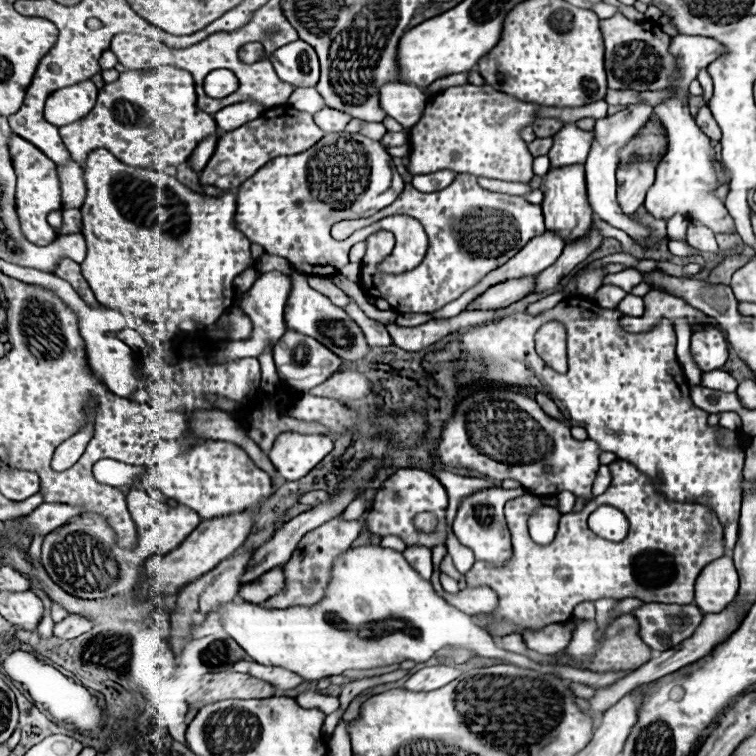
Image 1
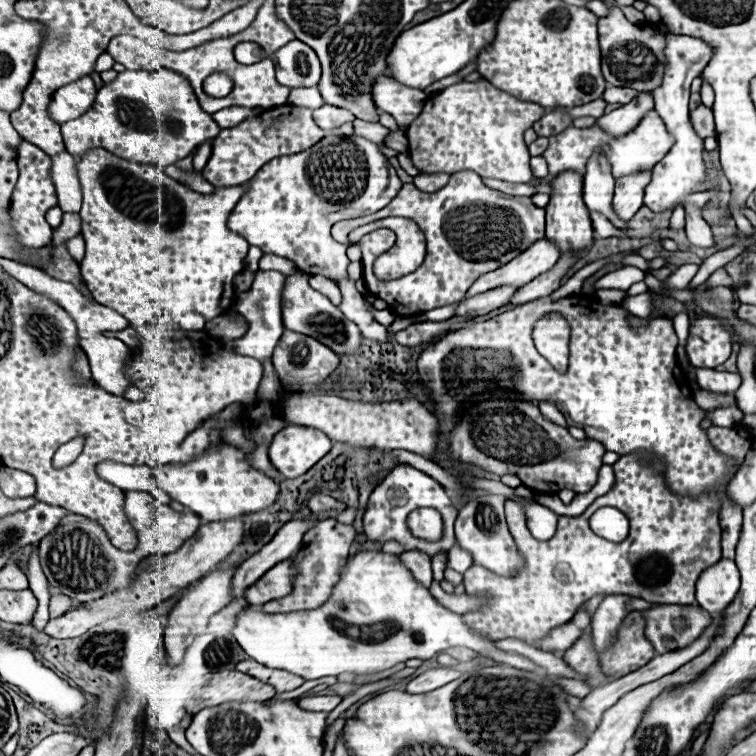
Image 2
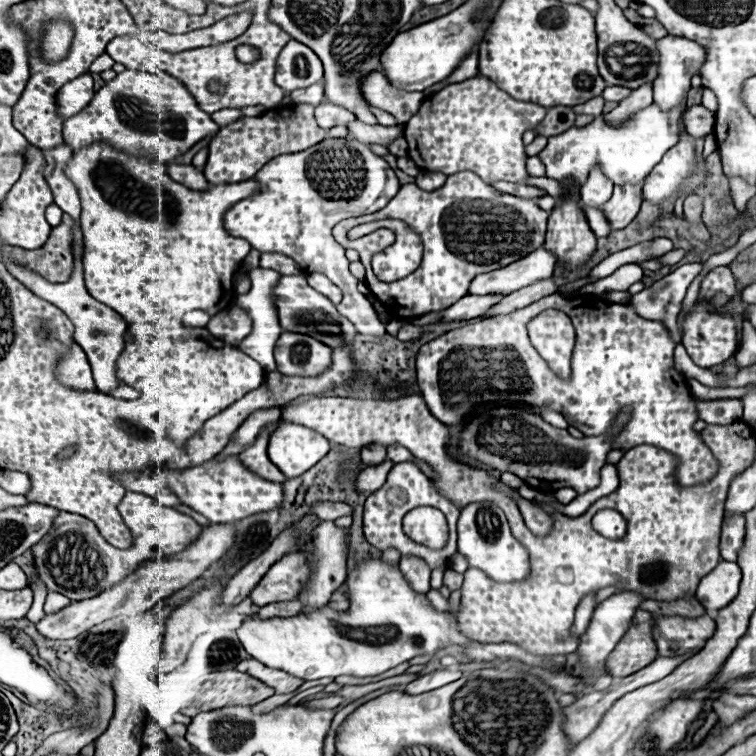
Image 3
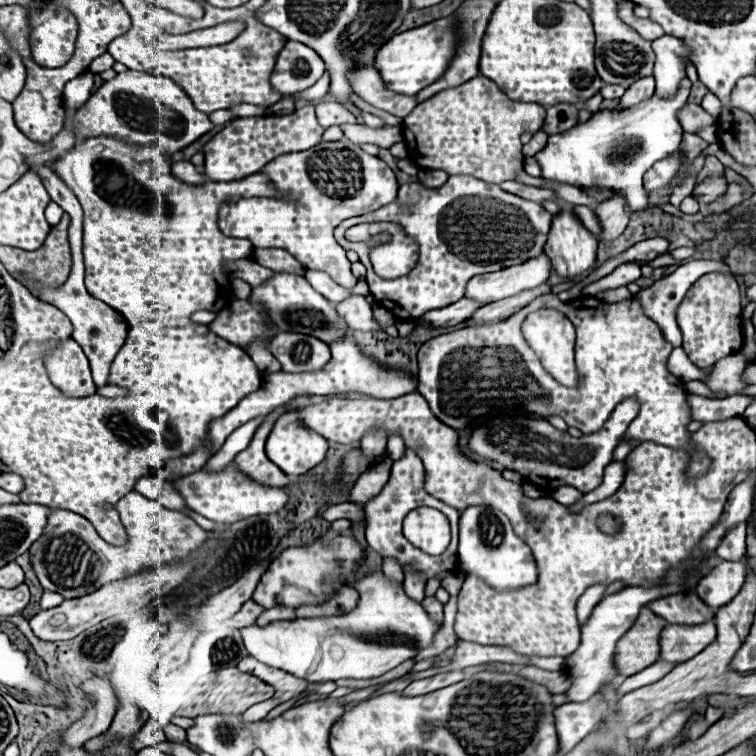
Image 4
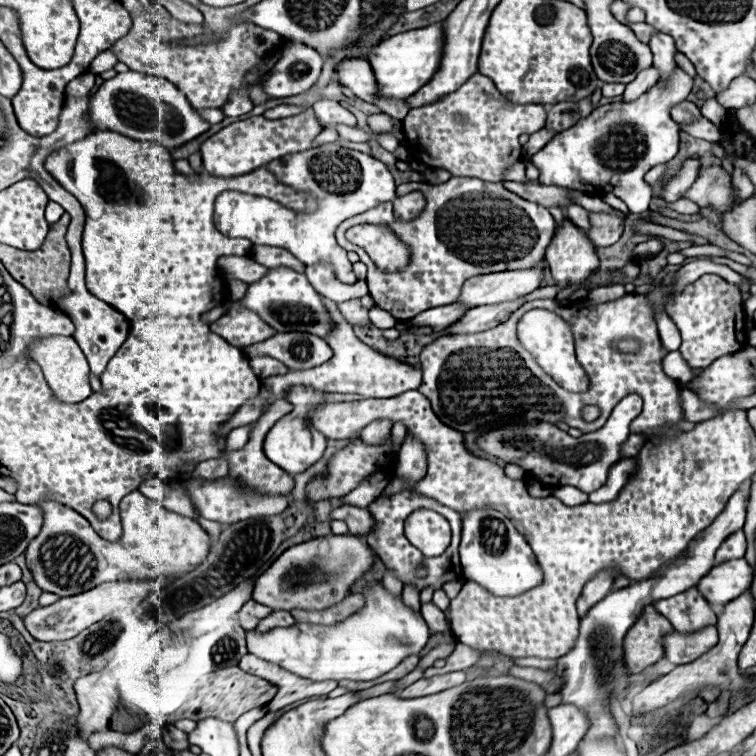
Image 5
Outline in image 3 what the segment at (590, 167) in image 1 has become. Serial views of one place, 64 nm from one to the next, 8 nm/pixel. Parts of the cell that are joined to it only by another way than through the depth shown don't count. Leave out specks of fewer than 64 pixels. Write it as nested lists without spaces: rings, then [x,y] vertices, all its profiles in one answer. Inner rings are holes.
[[[646,82],[640,88],[632,90],[632,94],[628,98],[624,98],[612,112],[608,112],[604,118],[610,124],[620,124],[624,122],[628,116],[632,116],[634,112],[638,112],[640,108],[646,108],[648,104],[652,104],[652,84]],[[600,170],[592,172],[588,178],[588,184],[584,184],[580,188],[580,196],[582,202],[590,208],[600,208],[604,202],[610,200],[612,196],[612,184],[608,184],[608,180],[604,180],[604,174]]]

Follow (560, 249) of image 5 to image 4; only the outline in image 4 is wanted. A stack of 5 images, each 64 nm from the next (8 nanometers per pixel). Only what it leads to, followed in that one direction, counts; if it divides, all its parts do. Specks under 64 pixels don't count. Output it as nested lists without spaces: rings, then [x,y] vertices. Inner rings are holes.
[[[572,210],[554,216],[544,252],[560,278],[574,278],[590,270],[596,262],[596,248],[598,240],[580,224]]]

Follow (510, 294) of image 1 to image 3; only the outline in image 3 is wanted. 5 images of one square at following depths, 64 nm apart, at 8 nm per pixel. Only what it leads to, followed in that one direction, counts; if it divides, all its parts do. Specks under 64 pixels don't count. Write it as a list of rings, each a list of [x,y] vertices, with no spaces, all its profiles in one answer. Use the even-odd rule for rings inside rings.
[[[464,296],[456,304],[448,306],[442,312],[442,324],[456,322],[456,320],[472,320],[484,314],[492,304],[496,304],[502,296]]]

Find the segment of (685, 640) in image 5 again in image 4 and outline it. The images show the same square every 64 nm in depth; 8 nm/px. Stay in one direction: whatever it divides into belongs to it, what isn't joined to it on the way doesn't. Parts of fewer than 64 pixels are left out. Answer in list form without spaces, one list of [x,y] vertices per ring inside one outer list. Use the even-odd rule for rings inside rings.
[[[714,622],[692,626],[692,628],[668,624],[668,628],[664,628],[664,632],[660,634],[660,648],[662,648],[660,658],[680,664],[694,658],[714,640],[716,640]]]

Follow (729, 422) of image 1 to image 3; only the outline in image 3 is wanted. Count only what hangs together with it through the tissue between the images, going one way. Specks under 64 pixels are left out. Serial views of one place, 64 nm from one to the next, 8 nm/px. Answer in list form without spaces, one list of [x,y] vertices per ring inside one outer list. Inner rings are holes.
[[[742,398],[696,400],[696,412],[706,424],[732,424],[742,420]]]

